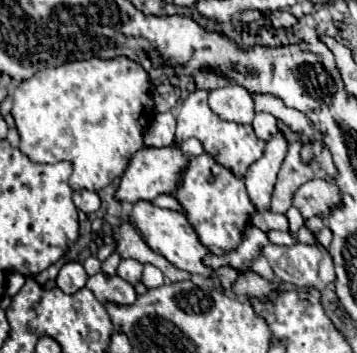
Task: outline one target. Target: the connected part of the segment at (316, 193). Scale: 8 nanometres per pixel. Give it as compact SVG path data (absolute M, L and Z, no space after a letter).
M311 179L293 193L293 207L307 219L313 215L329 215L329 209L341 201L341 193L335 183L323 179Z

